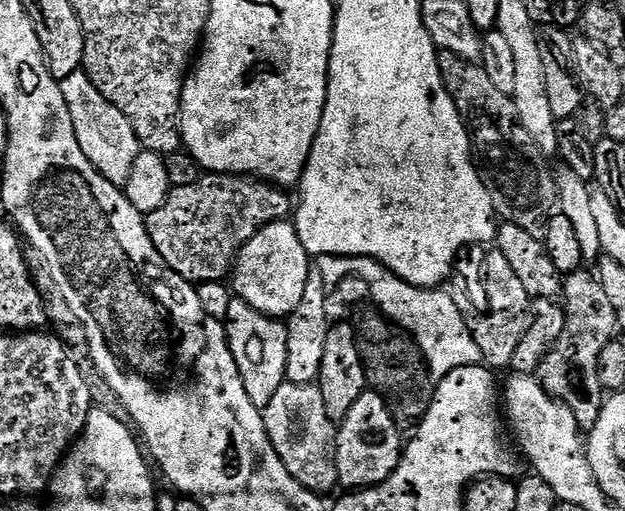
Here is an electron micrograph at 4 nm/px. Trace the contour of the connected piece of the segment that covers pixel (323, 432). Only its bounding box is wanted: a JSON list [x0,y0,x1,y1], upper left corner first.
[262,382,338,494]

